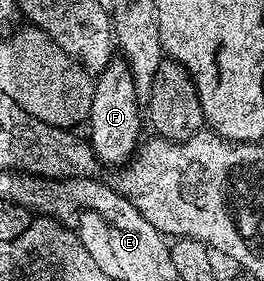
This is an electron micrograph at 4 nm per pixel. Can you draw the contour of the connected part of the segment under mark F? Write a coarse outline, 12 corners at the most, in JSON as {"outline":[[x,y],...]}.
{"outline":[[131,67],[96,74],[87,140],[124,165],[142,140],[143,102]]}

